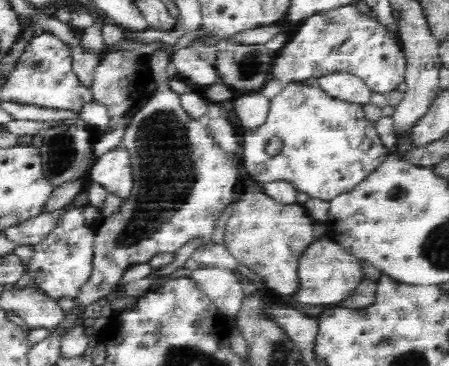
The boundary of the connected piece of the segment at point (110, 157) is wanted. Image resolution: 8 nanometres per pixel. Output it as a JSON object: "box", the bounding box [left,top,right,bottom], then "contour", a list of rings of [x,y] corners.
{"box":[88,144,133,199],"contour":[[[122,144],[96,158],[89,172],[88,181],[97,182],[109,193],[123,199],[130,194],[133,187],[132,168],[129,152]]]}

